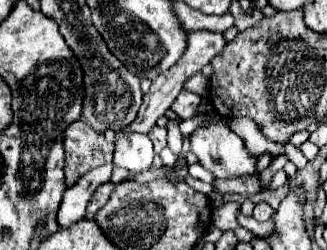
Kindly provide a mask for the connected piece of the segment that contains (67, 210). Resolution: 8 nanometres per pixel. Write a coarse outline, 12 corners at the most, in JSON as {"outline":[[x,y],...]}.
{"outline":[[113,163],[95,167],[65,191],[61,227],[85,217],[97,187],[111,179]]}

